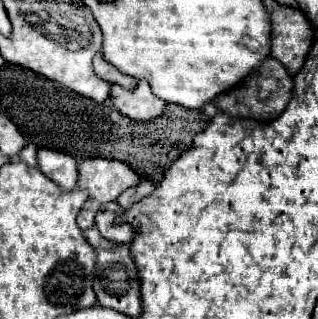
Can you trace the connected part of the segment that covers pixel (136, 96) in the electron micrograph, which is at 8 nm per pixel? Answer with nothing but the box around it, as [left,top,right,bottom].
[111,79,167,121]

